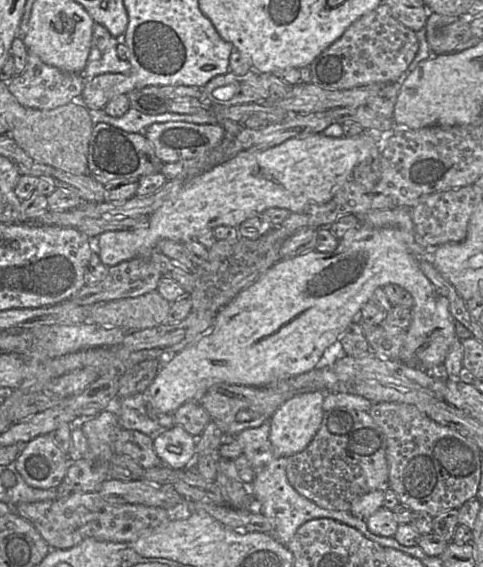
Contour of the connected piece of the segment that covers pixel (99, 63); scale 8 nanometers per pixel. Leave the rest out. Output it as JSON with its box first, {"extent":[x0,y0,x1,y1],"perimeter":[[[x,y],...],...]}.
{"extent":[81,24,130,80],"perimeter":[[[94,24],[90,54],[81,73],[85,80],[104,73],[130,73],[130,62],[121,60],[117,55],[117,44],[120,40],[111,35],[103,25]]]}

